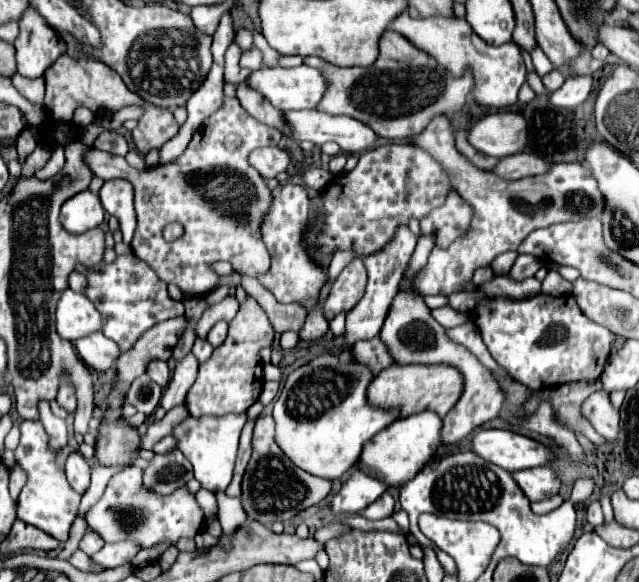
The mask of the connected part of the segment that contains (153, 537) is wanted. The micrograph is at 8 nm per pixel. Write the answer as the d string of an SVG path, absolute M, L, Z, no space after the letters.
M129 466L111 478L101 500L87 512L87 524L99 532L105 542L133 540L141 550L163 544L165 540L169 544L177 544L179 538L195 538L195 534L203 528L203 522L205 516L195 494L191 494L185 486L167 496L145 490L143 470L137 466Z

